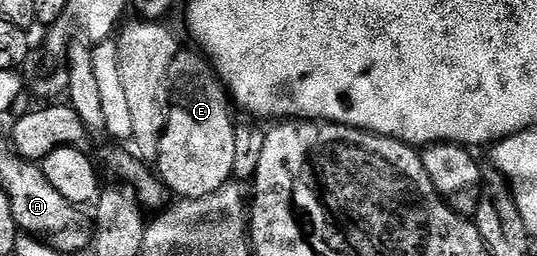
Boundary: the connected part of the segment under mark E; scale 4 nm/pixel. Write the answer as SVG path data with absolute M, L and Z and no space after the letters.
M191 50L177 51L172 62L170 117L166 121L166 129L160 138L160 155L154 164L164 186L173 196L180 199L201 199L207 195L213 195L218 189L229 186L234 179L232 174L234 169L234 133L237 124L232 123L233 108L230 106L230 96L208 56L199 50Z

